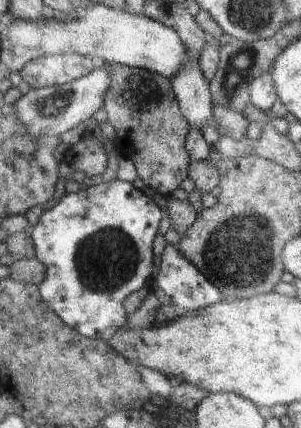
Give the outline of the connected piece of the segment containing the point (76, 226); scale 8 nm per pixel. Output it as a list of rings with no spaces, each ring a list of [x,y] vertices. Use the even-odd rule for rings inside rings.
[[[118,179],[114,181],[101,183],[96,186],[88,185],[86,190],[79,190],[78,192],[66,193],[61,202],[53,207],[52,210],[45,211],[40,218],[37,226],[32,228],[34,242],[36,243],[36,250],[38,260],[48,269],[48,276],[40,288],[43,299],[51,306],[51,309],[69,326],[81,332],[85,337],[90,337],[93,340],[100,339],[101,341],[110,342],[125,326],[128,324],[128,317],[125,308],[127,298],[130,298],[135,292],[142,290],[145,286],[149,286],[153,280],[153,268],[155,268],[155,238],[161,232],[161,222],[165,218],[160,204],[155,202],[151,195],[148,195],[143,190],[139,190],[134,184],[129,182],[121,182]]]

